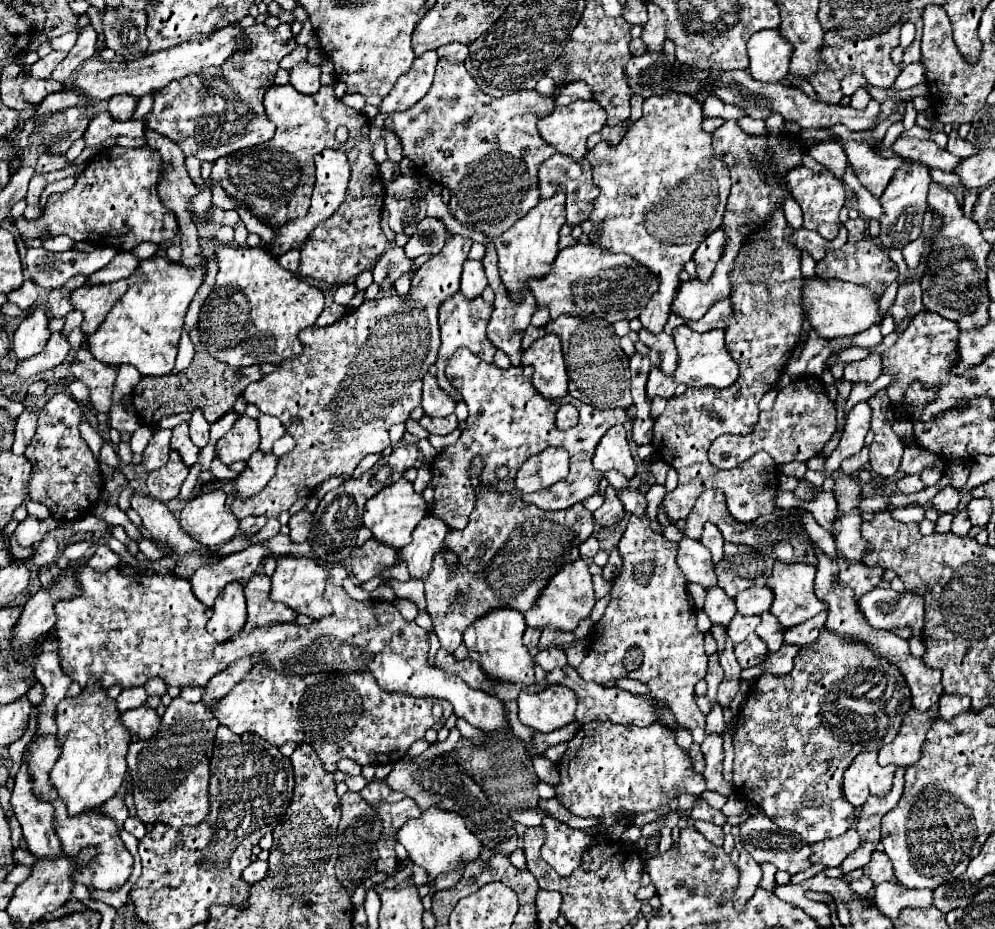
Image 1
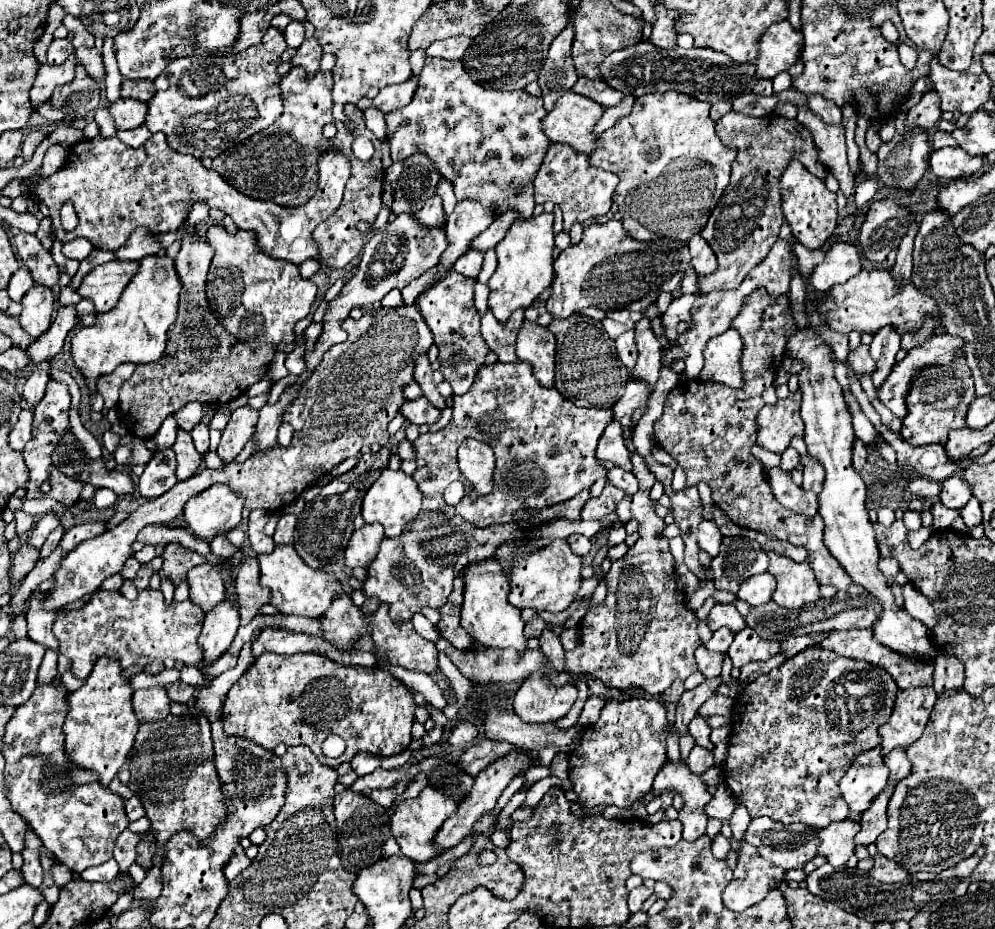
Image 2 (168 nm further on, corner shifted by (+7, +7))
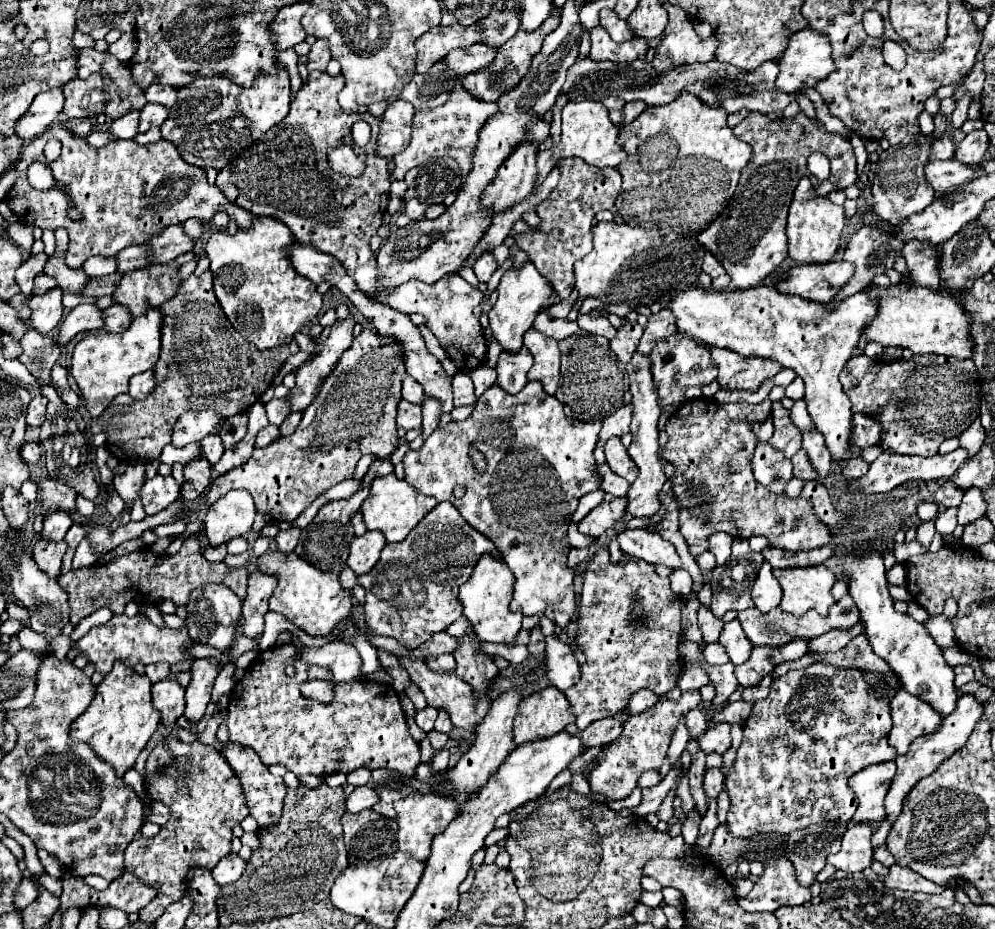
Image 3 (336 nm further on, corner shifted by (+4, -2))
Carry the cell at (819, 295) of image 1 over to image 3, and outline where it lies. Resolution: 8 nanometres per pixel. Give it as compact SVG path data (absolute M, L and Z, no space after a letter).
M871 285L871 295L881 299L879 313L863 331L867 341L877 341L883 347L907 347L913 353L939 353L957 359L971 359L973 355L973 339L969 335L971 317L969 311L961 303L955 301L949 293L937 293L929 287L913 285L909 291L903 291L899 285L891 287L875 287Z

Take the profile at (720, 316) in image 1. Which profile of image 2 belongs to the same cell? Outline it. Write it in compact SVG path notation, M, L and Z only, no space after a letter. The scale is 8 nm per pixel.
M682 294L680 298L674 298L668 310L662 314L662 324L666 330L666 336L676 342L680 334L688 332L692 328L692 306L694 306L696 294Z

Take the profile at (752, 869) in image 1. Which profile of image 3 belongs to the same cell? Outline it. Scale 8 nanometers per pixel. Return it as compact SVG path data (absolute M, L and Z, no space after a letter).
M769 859L765 873L759 877L747 897L739 899L745 911L777 911L783 905L803 905L811 891L795 879L795 867L787 859Z

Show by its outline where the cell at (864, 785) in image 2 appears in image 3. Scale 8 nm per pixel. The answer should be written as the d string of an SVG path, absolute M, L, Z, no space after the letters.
M879 763L869 765L863 771L851 777L851 789L857 795L857 811L853 815L855 823L879 823L885 815L885 795L891 787L891 779L895 777L895 763Z

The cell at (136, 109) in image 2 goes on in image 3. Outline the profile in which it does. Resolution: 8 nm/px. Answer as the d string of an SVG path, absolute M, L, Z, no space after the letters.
M147 103L143 109L141 109L141 123L139 123L139 131L147 131L149 127L161 127L169 115L169 109L163 107L163 105L155 105L155 103Z

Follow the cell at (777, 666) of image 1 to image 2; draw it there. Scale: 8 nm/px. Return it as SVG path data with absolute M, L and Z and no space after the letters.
M806 634L806 636L788 636L780 642L780 654L784 658L792 658L794 654L798 654L800 650L804 650L806 646L812 646L812 644L820 644L824 638L824 634Z

